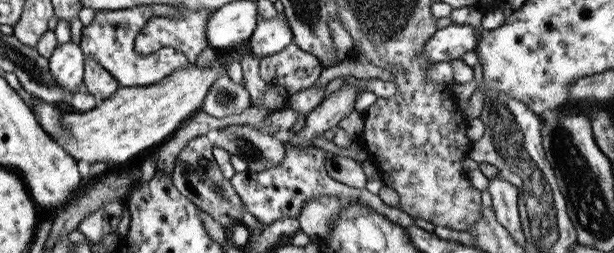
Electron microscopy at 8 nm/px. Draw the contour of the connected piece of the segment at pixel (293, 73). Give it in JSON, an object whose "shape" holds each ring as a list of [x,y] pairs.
{"shape":[[[293,43],[277,53],[263,56],[259,73],[268,87],[290,97],[311,87],[319,79],[324,67],[316,55]]]}

